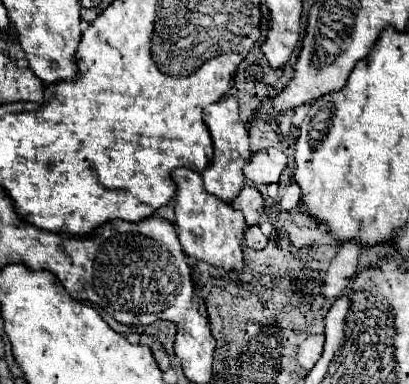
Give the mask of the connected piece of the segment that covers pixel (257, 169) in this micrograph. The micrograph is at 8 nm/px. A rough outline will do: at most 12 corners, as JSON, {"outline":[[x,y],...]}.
{"outline":[[266,148],[252,154],[244,174],[254,186],[280,180],[288,158]]}

